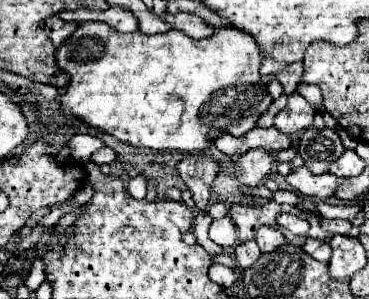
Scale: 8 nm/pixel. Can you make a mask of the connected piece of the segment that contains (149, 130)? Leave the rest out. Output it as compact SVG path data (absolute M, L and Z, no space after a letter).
M85 21L73 35L55 49L57 67L69 75L67 91L61 95L61 111L79 119L101 133L109 133L125 145L152 150L201 151L219 135L235 135L255 127L255 121L271 105L267 85L261 83L259 47L255 39L241 29L219 27L207 39L193 39L183 31L157 35L119 33L103 21Z

